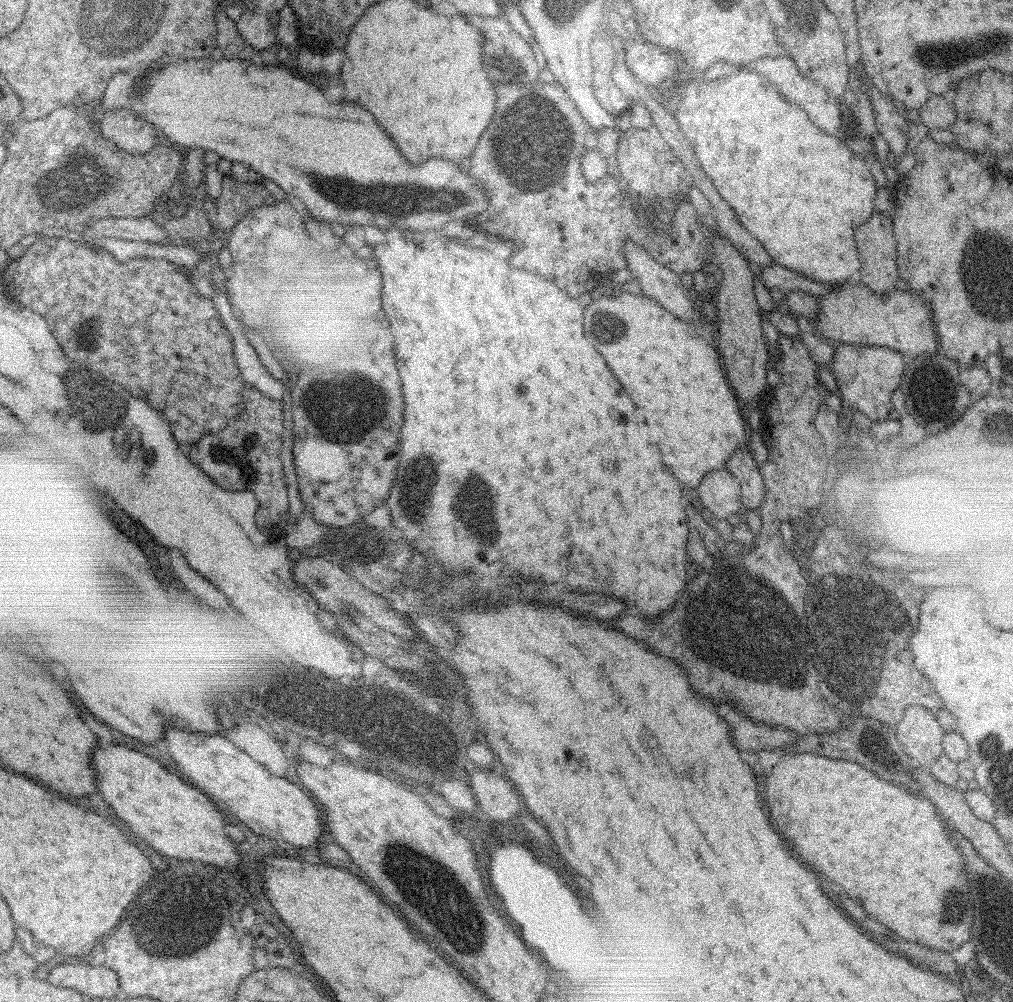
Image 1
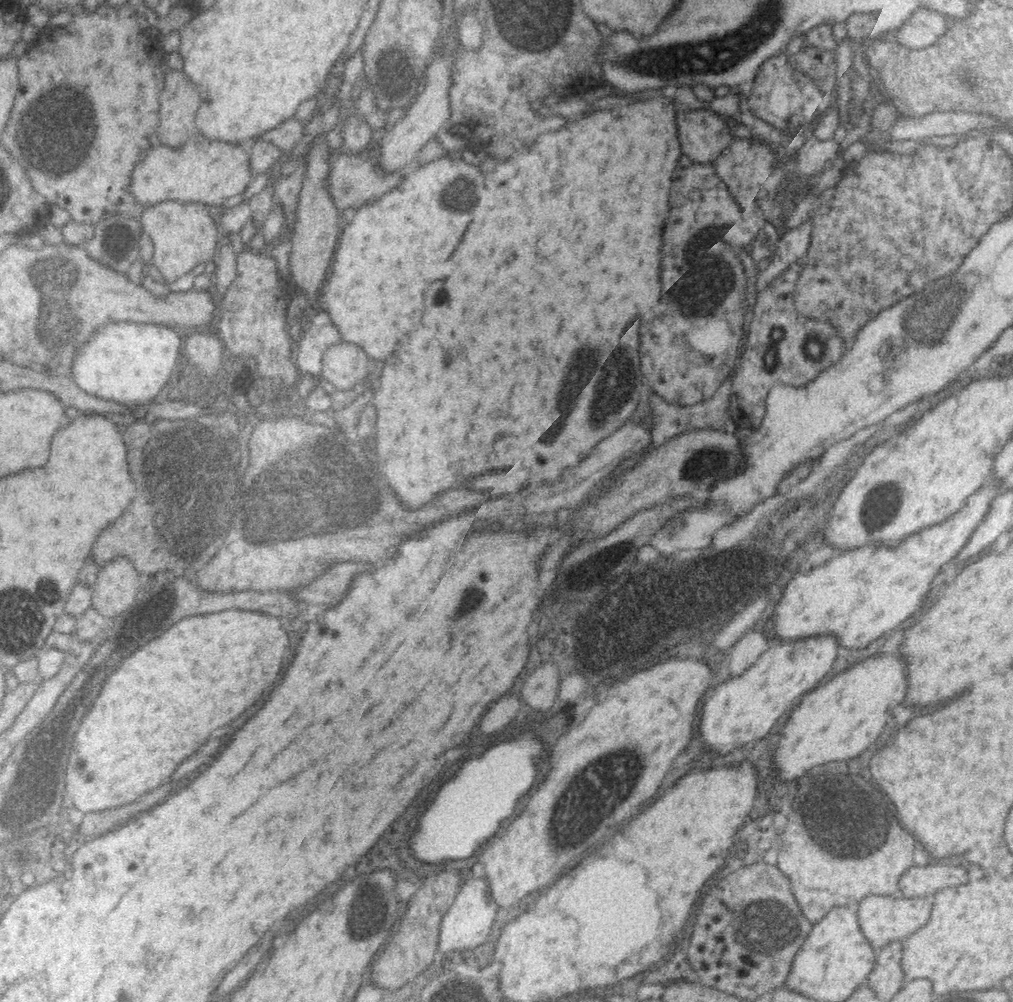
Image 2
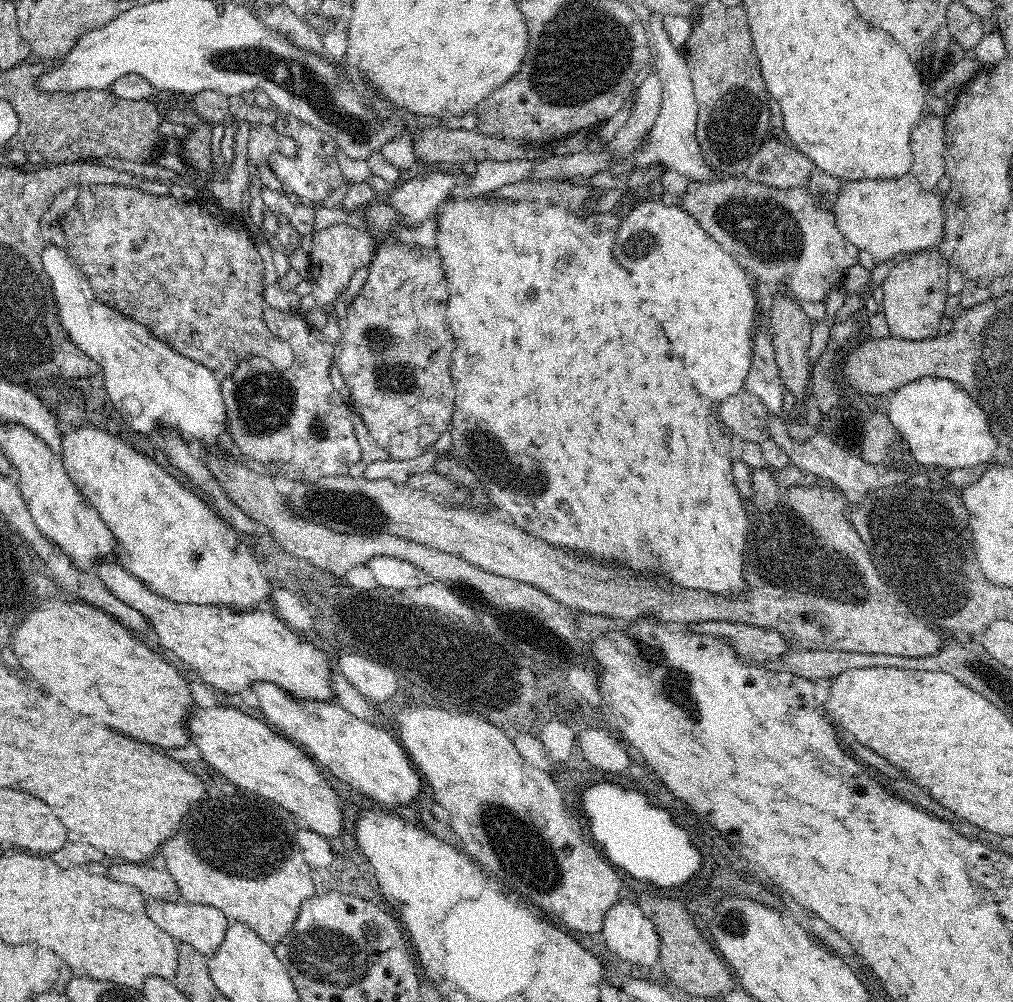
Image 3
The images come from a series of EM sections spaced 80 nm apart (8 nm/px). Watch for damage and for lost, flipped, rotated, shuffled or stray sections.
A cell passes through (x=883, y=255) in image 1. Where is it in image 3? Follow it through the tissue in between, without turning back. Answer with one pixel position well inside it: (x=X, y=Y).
(x=927, y=139)

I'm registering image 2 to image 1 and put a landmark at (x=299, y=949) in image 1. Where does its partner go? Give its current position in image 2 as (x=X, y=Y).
(x=733, y=849)

